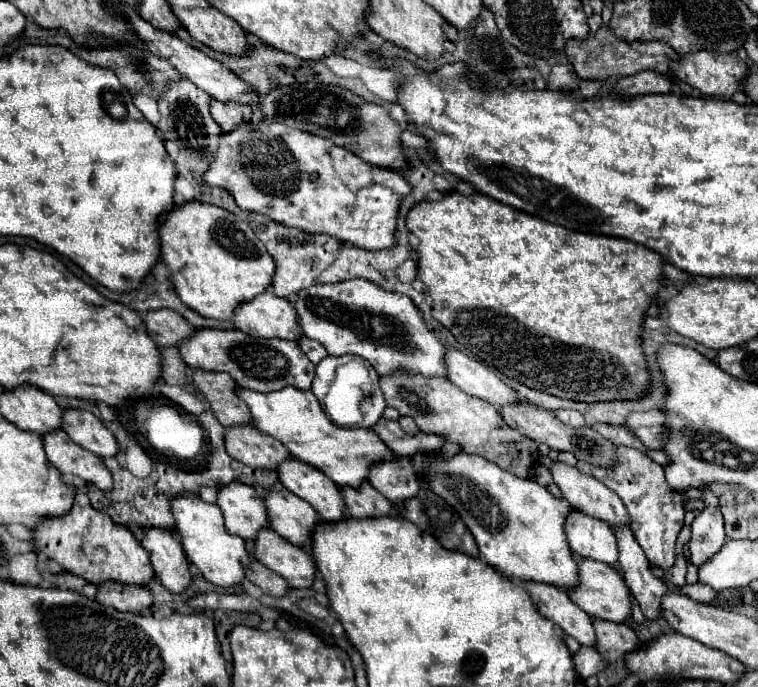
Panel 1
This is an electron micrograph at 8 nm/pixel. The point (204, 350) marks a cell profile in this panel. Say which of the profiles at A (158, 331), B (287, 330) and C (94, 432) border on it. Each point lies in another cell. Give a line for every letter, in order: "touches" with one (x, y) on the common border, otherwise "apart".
A: touches (188, 338)
B: touches (265, 337)
C: apart

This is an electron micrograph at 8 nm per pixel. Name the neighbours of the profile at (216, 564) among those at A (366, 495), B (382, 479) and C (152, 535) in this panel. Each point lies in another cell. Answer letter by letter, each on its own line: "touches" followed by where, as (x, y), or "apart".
A: apart
B: apart
C: touches (182, 545)

